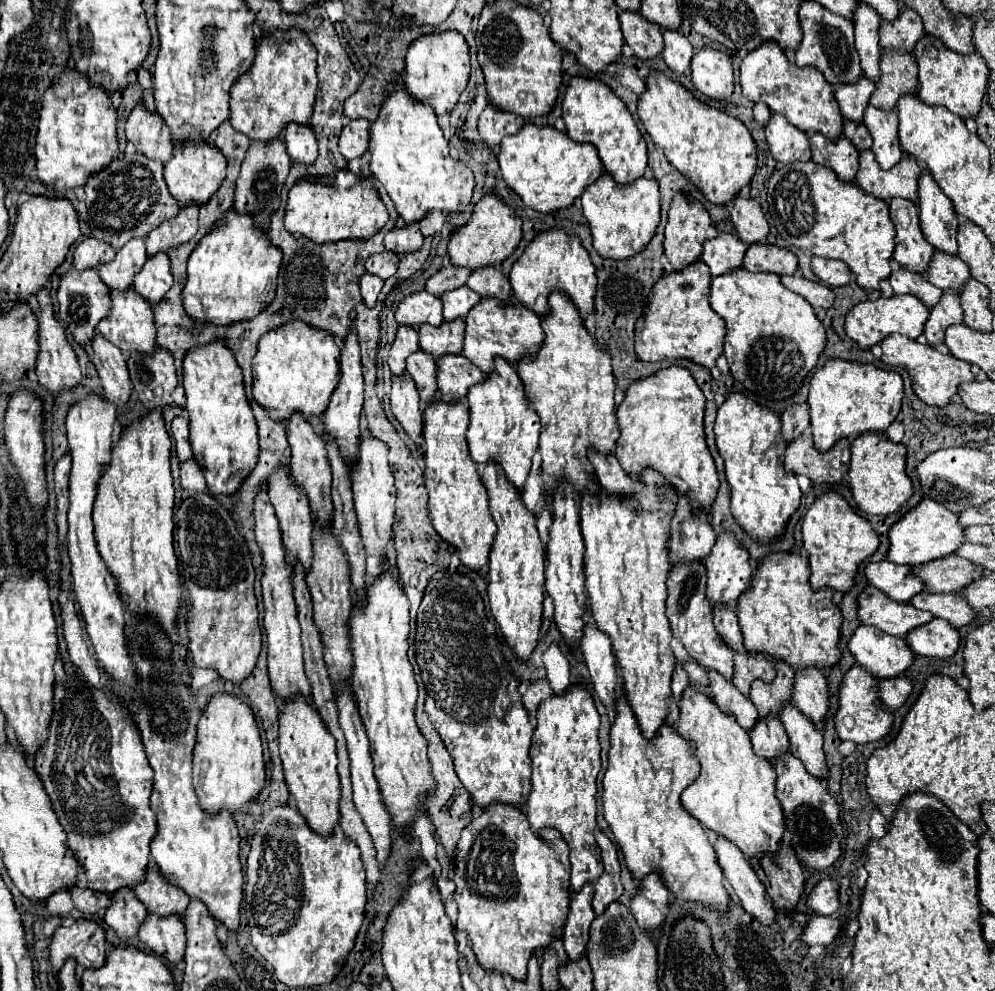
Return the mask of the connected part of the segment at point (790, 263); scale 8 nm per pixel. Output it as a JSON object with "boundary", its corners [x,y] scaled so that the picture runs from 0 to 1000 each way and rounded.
{"boundary":[[[757,246],[751,250],[747,268],[755,274],[777,274],[783,279],[795,279],[801,274],[801,258],[781,248]]]}

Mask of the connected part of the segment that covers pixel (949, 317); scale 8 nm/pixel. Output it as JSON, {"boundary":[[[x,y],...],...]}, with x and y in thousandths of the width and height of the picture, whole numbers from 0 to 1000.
{"boundary":[[[948,295],[946,303],[942,305],[942,309],[936,313],[934,323],[930,325],[930,343],[934,349],[942,349],[944,345],[948,345],[950,333],[958,327],[966,327],[968,325],[968,311],[964,305],[964,297],[962,295]]]}

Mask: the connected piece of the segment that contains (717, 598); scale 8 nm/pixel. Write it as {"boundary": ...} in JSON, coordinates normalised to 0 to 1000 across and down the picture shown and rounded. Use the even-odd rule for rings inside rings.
{"boundary":[[[725,537],[715,559],[709,565],[711,571],[711,605],[715,612],[735,612],[739,614],[745,599],[749,599],[755,593],[757,585],[757,573],[753,569],[753,561],[747,555],[747,551],[741,547],[741,543],[735,537]]]}

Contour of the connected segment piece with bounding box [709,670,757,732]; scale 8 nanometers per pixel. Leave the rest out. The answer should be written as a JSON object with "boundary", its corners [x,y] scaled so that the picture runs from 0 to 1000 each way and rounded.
{"boundary":[[[713,678],[713,686],[715,686],[715,702],[717,706],[721,706],[723,714],[727,720],[733,720],[739,725],[739,729],[753,739],[755,733],[759,733],[761,729],[761,714],[757,712],[757,708],[753,708],[751,702],[747,702],[737,688],[729,686],[727,682],[723,682],[721,678]]]}

